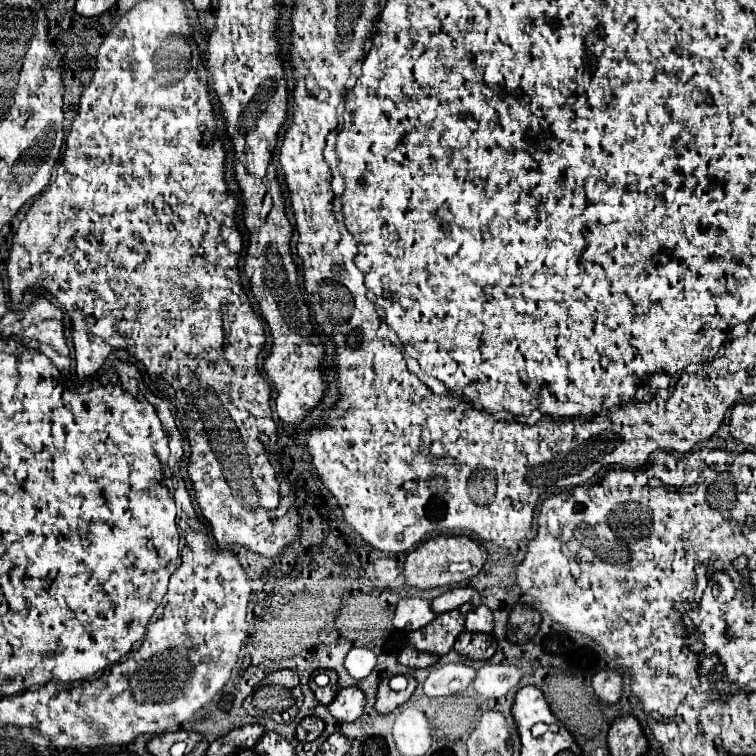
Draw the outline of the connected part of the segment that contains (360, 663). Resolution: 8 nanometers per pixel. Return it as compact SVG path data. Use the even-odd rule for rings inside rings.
M354 647L344 659L344 667L346 667L348 675L356 681L368 677L370 671L374 669L374 665L376 665L376 655L366 647Z

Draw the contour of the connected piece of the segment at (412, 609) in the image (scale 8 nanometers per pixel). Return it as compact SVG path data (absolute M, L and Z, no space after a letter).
M412 597L412 599L398 601L392 625L394 629L400 629L400 631L418 631L426 623L430 623L434 617L436 615L430 609L430 601Z

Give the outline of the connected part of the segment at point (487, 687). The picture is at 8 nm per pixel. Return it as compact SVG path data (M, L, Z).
M488 663L478 669L472 687L484 699L498 699L506 695L512 687L518 685L522 673L514 665L504 663Z

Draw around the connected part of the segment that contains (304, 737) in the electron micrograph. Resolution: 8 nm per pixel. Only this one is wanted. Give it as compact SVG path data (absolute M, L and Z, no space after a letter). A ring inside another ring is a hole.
M310 715L310 717L304 717L302 723L298 725L298 729L296 729L296 739L298 739L300 743L314 741L316 737L320 737L322 731L324 731L324 721Z

